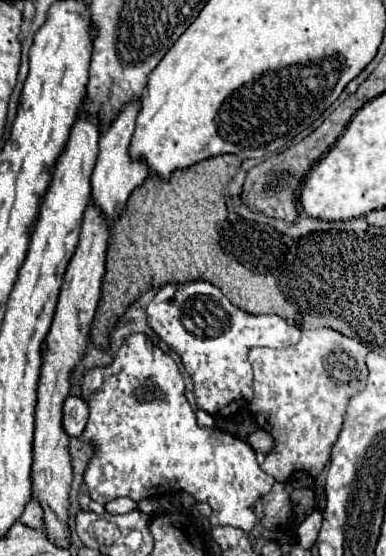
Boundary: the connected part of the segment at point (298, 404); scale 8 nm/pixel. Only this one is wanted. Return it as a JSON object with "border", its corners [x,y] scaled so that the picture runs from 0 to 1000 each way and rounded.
{"border":[[[863,592],[785,595],[775,617],[744,628],[655,624],[655,631],[645,631],[645,653],[661,667],[655,718],[645,725],[645,736],[661,750],[661,761],[707,782],[707,808],[687,818],[687,829],[676,836],[692,854],[702,854],[712,865],[738,869],[749,865],[759,847],[795,847],[806,858],[837,847],[842,833],[852,829],[858,804],[883,779],[904,718],[925,710],[925,703],[946,700],[956,671],[946,660],[951,635],[956,628],[940,617],[904,610]]]}

